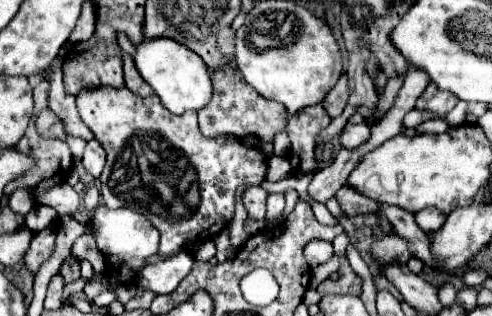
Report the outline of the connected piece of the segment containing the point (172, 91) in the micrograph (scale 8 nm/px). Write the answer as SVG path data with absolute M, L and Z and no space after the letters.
M159 36L159 38L143 38L135 46L133 56L135 68L139 70L141 78L153 88L153 92L159 96L161 104L173 112L173 114L185 114L187 110L201 110L205 104L209 104L213 86L209 80L209 70L201 56L197 56L193 50L185 48L183 44Z

